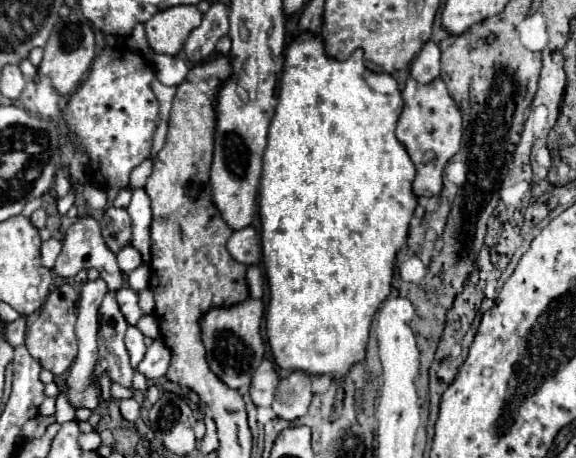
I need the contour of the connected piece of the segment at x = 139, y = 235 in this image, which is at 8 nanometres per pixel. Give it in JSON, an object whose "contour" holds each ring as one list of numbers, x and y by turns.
{"contour":[[134,189,132,201,128,205,128,213,132,217,132,243,142,253,142,259,150,261,150,223,152,223,152,209,150,197,144,189]]}

